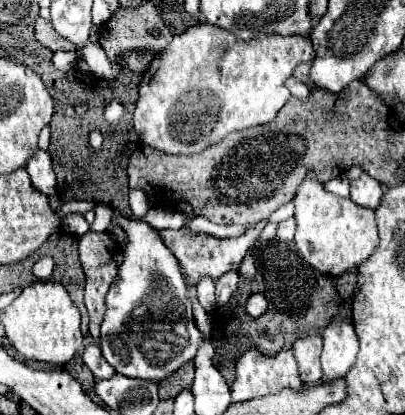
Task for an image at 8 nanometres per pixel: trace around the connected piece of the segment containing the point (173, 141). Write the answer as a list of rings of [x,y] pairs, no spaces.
[[[207,22],[195,24],[185,32],[173,36],[163,52],[159,52],[151,66],[143,72],[139,84],[139,100],[133,112],[133,126],[143,136],[143,142],[167,154],[197,154],[205,148],[221,142],[227,134],[245,130],[251,126],[271,122],[281,106],[291,96],[285,88],[285,80],[293,68],[301,62],[313,60],[313,46],[309,38],[299,36],[275,36],[261,34],[251,42],[243,42],[227,30],[219,30]]]

